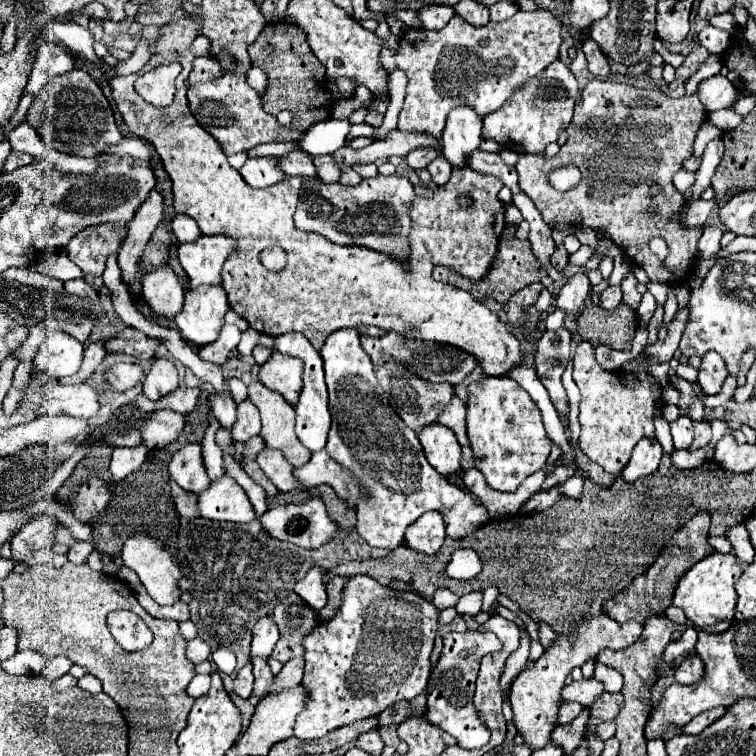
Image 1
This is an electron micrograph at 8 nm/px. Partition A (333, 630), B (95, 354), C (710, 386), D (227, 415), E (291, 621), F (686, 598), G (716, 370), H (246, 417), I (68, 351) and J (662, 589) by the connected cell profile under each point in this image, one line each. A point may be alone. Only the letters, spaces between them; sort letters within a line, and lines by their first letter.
A
B
C G
D
E
F
H
I
J

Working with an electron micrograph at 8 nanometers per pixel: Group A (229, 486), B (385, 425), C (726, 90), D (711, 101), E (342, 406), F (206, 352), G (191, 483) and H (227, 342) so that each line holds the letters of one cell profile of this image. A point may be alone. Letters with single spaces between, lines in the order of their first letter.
A
B E
C D
F H
G

